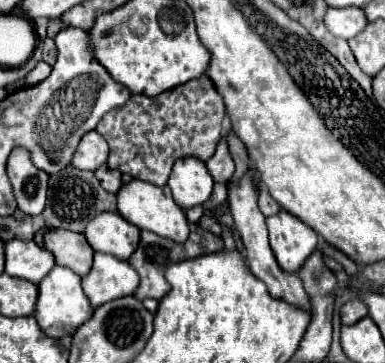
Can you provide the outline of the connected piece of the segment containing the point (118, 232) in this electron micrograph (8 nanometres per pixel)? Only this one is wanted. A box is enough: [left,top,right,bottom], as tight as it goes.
[84,212,140,260]

